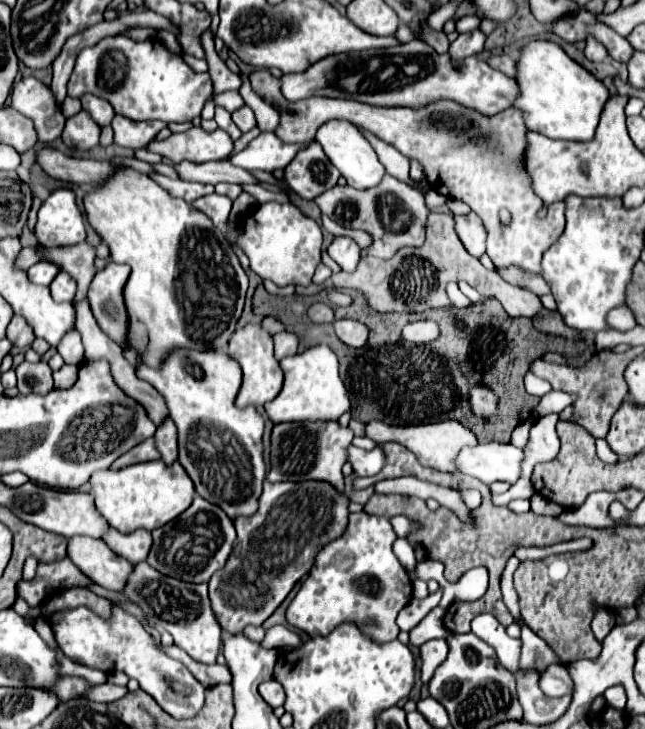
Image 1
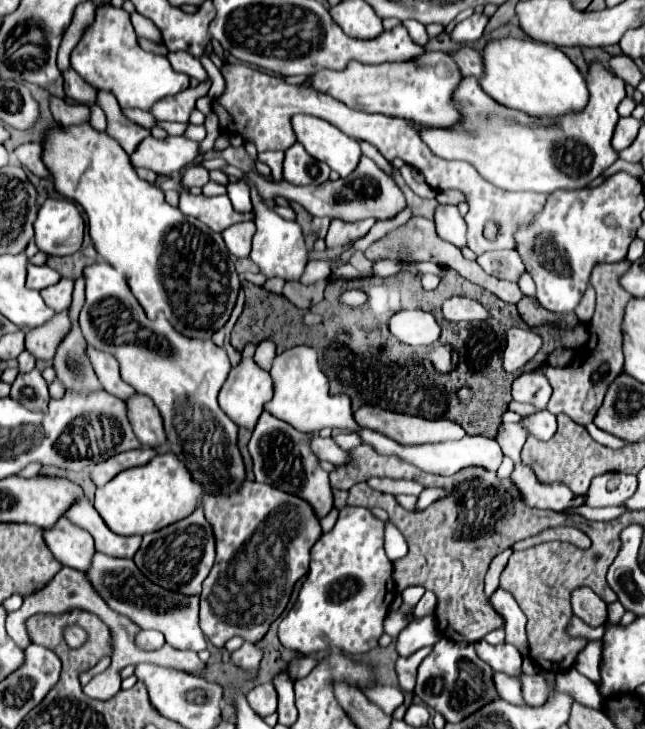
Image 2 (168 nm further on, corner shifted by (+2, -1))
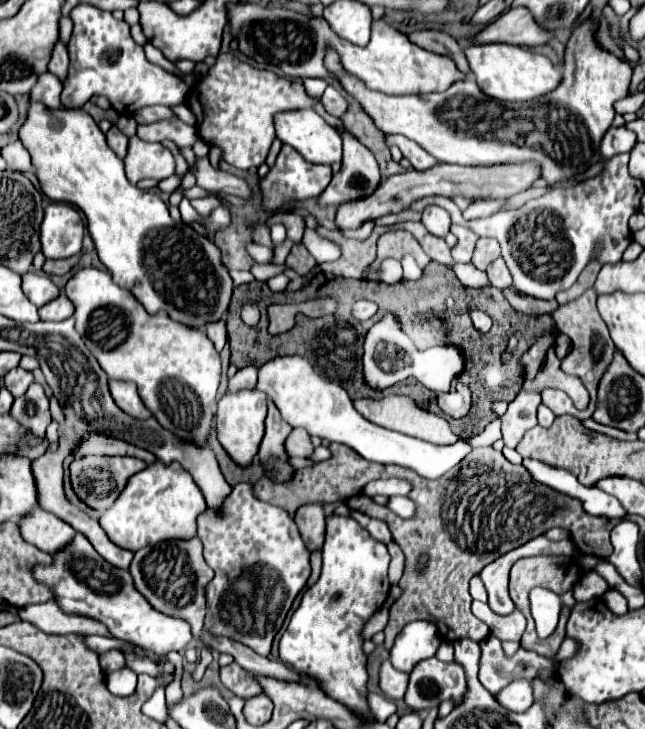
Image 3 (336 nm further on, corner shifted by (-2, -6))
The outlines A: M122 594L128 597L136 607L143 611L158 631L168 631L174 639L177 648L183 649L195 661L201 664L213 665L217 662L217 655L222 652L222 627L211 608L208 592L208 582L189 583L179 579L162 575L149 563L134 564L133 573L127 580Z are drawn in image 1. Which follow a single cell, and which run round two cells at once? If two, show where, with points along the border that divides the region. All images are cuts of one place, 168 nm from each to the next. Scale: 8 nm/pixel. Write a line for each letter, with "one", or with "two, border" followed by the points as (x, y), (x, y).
A: one

